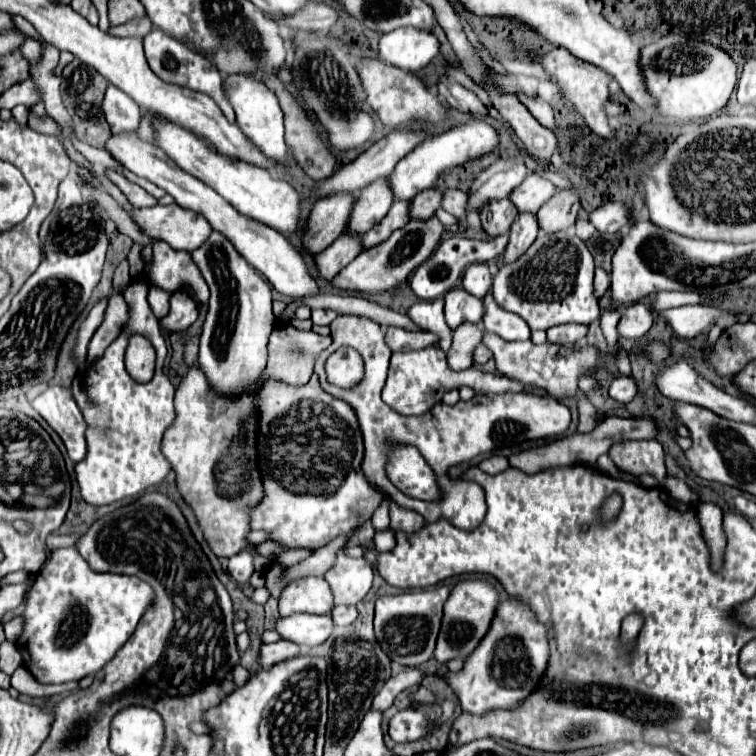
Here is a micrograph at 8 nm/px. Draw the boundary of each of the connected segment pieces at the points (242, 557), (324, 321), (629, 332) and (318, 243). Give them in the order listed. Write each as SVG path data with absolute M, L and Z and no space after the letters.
M242 551L234 557L230 557L230 563L228 563L228 575L238 581L238 583L248 583L252 573L254 573L254 559L248 551Z
M314 309L312 311L314 325L330 325L336 317L338 317L338 313L332 311L332 309Z
M634 303L622 311L618 321L618 335L624 339L640 339L648 333L652 325L652 311L644 303Z
M334 193L314 203L304 237L304 245L312 253L324 251L334 239L338 239L338 235L346 231L354 199L354 193Z

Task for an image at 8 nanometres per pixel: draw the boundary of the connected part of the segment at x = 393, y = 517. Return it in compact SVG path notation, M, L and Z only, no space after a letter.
M390 503L390 529L392 531L404 531L404 533L418 533L424 527L424 519L404 507L398 507L398 503Z

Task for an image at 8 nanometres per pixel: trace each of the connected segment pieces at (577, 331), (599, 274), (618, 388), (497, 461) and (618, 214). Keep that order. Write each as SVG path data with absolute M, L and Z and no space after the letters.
M564 323L556 325L546 331L547 339L556 345L574 345L578 339L586 335L588 327L586 325L576 325L576 323Z
M596 267L596 275L594 275L594 291L596 291L596 295L602 297L608 287L610 287L610 273L604 271L602 267Z
M618 375L618 377L610 383L608 393L610 393L610 397L612 397L614 401L626 405L626 403L630 403L632 397L636 395L636 383L634 383L634 379L630 379L630 377Z
M490 457L486 461L480 463L480 469L488 475L498 475L500 471L506 471L508 467L508 459L506 457Z
M606 203L586 215L598 233L618 233L630 223L624 203Z

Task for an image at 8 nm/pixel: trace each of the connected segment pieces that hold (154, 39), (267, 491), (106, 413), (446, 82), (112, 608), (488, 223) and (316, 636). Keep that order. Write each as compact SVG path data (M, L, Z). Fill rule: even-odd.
M152 29L144 37L144 53L146 53L146 61L148 61L150 69L156 75L174 75L174 83L176 85L184 85L184 87L188 87L192 91L214 95L214 101L222 109L222 113L234 113L234 109L228 103L226 93L224 93L222 75L218 73L214 63L210 63L210 59L206 59L202 53L196 53L194 49L186 47L184 43L178 43L176 39L170 39L170 35L166 35L160 29Z
M312 375L310 383L304 387L290 387L278 381L268 381L256 399L260 407L258 453L264 479L264 499L252 509L250 527L268 531L272 541L280 541L288 549L318 549L330 543L334 537L346 535L372 519L372 513L378 505L382 505L384 495L372 489L360 471L364 445L354 411L346 403L324 393L316 375Z
M132 283L124 297L130 305L130 323L126 331L104 351L102 359L94 361L84 379L88 407L82 409L84 419L90 423L86 431L88 455L76 465L76 479L82 499L90 505L110 505L126 497L140 495L144 489L158 485L170 473L170 463L160 451L164 431L174 423L174 385L164 375L166 341L160 333L160 323L152 315L148 301L148 285ZM130 333L142 333L156 349L156 373L148 383L136 383L124 367L124 351Z
M442 77L438 81L438 93L440 97L444 97L454 109L462 111L462 113L472 113L476 117L486 117L486 107L484 103L466 87L462 87L460 83L452 83L448 77Z
M60 547L50 553L48 563L36 575L36 581L28 593L26 607L22 613L24 629L16 641L18 649L22 649L22 659L26 669L42 683L68 683L80 681L86 675L98 673L118 649L130 639L140 617L146 607L152 603L154 591L148 583L130 575L116 573L98 573L92 571L86 559L78 553L76 547Z
M508 197L502 201L490 201L486 207L480 209L482 227L486 229L486 233L490 237L498 237L498 235L508 233L516 215L518 215L518 209L508 201Z
M296 613L284 619L278 619L276 631L282 639L294 641L302 647L322 645L334 631L334 621L330 615L308 615Z

